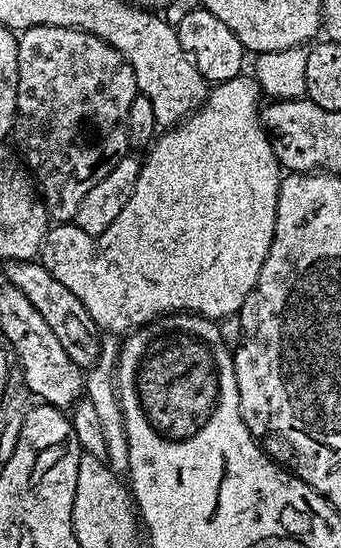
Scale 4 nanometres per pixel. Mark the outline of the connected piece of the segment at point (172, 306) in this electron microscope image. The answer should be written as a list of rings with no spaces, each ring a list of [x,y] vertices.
[[[243,73],[232,77],[228,81],[217,84],[207,94],[206,101],[203,103],[201,110],[195,112],[193,115],[190,115],[189,118],[183,120],[178,124],[177,127],[169,128],[165,133],[159,134],[155,138],[152,146],[149,148],[148,154],[150,157],[147,159],[146,164],[142,167],[142,172],[138,175],[138,180],[135,181],[134,187],[132,183],[132,190],[130,191],[130,196],[126,204],[120,209],[120,213],[115,219],[109,220],[106,226],[102,228],[101,231],[93,235],[89,230],[83,229],[83,231],[77,231],[77,226],[74,223],[60,223],[49,228],[47,233],[46,241],[43,244],[42,252],[40,254],[40,262],[42,266],[48,269],[48,273],[52,273],[52,277],[56,281],[60,281],[60,285],[65,285],[71,293],[76,293],[76,297],[80,297],[80,301],[84,305],[84,309],[88,309],[88,313],[92,317],[92,321],[96,321],[96,325],[106,333],[111,331],[114,335],[119,335],[119,337],[125,337],[138,330],[139,327],[146,326],[147,323],[154,322],[155,319],[159,318],[163,313],[189,313],[191,315],[202,315],[206,319],[212,319],[215,321],[223,321],[229,315],[237,316],[241,312],[244,301],[248,297],[248,293],[252,293],[252,289],[256,285],[256,281],[260,277],[260,269],[264,265],[264,261],[268,257],[268,251],[274,240],[274,230],[276,229],[276,217],[278,216],[278,190],[282,184],[284,178],[283,168],[278,162],[276,153],[274,152],[274,146],[270,143],[270,136],[267,135],[265,126],[262,121],[262,111],[260,110],[260,104],[263,102],[264,96],[262,93],[261,87],[258,85],[257,79],[254,78],[253,74]]]

